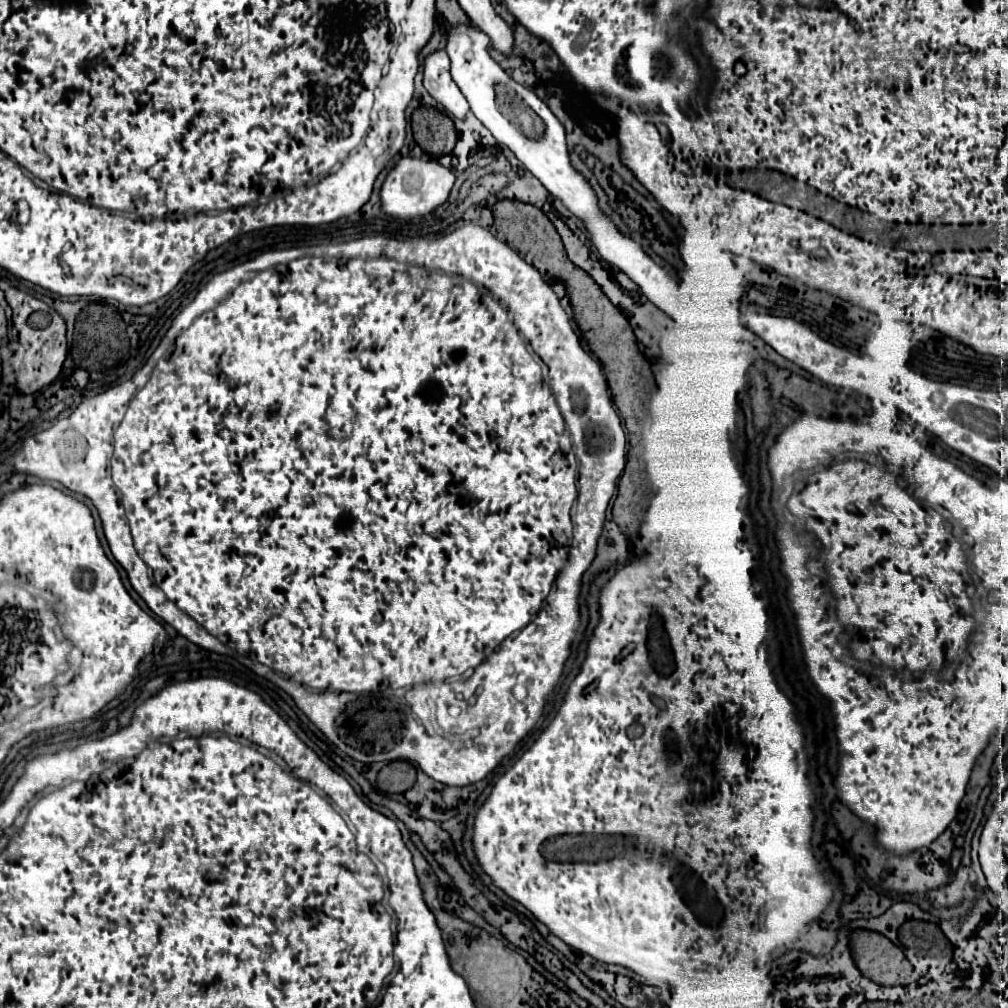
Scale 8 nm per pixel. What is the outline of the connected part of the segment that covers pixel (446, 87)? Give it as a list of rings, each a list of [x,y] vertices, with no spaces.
[[[435,51],[423,63],[423,85],[445,113],[457,119],[465,119],[465,115],[469,113],[469,103],[465,101],[465,95],[453,81],[449,69],[451,61],[447,53]]]

